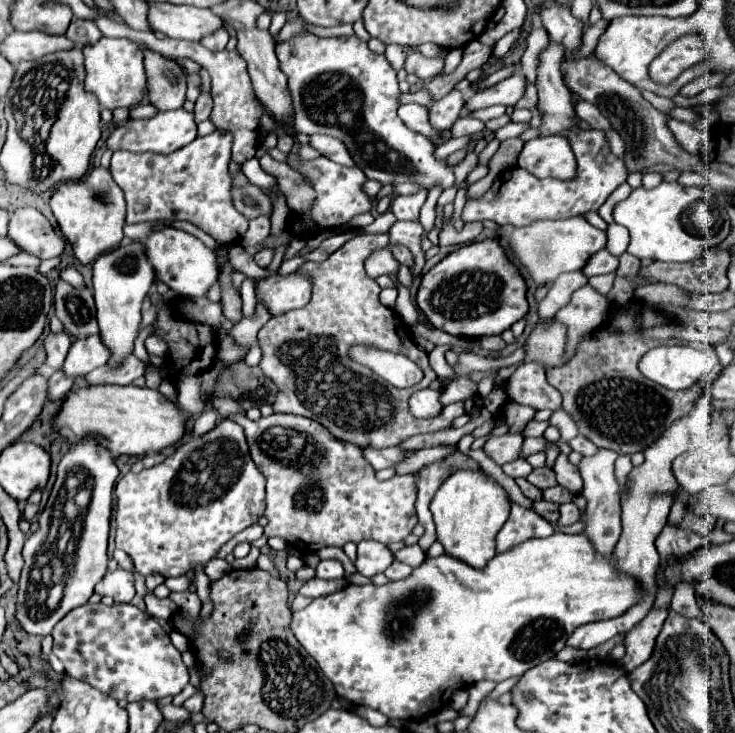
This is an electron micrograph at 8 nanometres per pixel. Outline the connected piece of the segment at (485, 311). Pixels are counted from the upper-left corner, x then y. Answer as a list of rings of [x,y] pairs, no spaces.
[[[482,240],[456,248],[428,274],[424,274],[418,288],[418,308],[426,320],[458,338],[482,338],[502,334],[528,312],[526,280],[518,268],[508,260],[500,240]]]

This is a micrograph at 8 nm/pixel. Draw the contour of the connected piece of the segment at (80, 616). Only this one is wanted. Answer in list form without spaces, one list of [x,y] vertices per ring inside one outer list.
[[[84,604],[74,608],[74,612],[66,614],[64,620],[58,622],[58,628],[52,632],[54,646],[52,652],[60,658],[66,668],[66,674],[88,682],[92,688],[116,698],[116,700],[160,700],[164,696],[176,696],[188,682],[190,674],[182,662],[180,652],[172,646],[168,632],[144,610],[134,604]]]

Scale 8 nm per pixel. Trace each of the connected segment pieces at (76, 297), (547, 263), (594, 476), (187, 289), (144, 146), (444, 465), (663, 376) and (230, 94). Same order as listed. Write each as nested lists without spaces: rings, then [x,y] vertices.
[[[64,280],[54,286],[54,310],[64,330],[74,338],[86,338],[98,332],[96,306],[90,288],[74,288]]]
[[[574,216],[566,220],[538,220],[524,228],[504,226],[500,228],[500,236],[508,238],[508,244],[514,248],[516,256],[528,268],[536,284],[552,282],[562,272],[582,270],[588,258],[606,246],[606,232],[594,228],[590,222],[586,222],[584,216]]]
[[[600,448],[594,456],[582,458],[580,462],[580,474],[584,480],[584,490],[582,496],[586,498],[586,536],[592,540],[594,548],[600,554],[612,554],[614,546],[620,538],[622,532],[622,522],[620,522],[620,484],[614,476],[614,462],[618,454],[614,450]]]
[[[172,226],[160,228],[160,230],[152,232],[144,244],[146,244],[146,256],[148,256],[150,264],[154,266],[158,278],[180,296],[186,296],[186,298],[188,296],[206,296],[208,288],[218,278],[214,252],[210,248],[206,248],[196,236],[192,236],[184,230],[178,230]]]
[[[184,108],[170,110],[170,112],[158,112],[154,118],[146,120],[128,120],[110,134],[106,140],[108,150],[130,150],[130,152],[156,152],[156,154],[170,154],[186,144],[190,144],[196,138],[196,122],[190,112]]]
[[[456,450],[454,454],[450,454],[448,458],[440,460],[440,462],[432,462],[424,468],[420,468],[416,472],[418,480],[416,480],[416,490],[418,490],[418,498],[416,498],[416,512],[418,512],[418,520],[420,524],[426,528],[424,536],[418,540],[420,548],[426,552],[430,548],[430,544],[434,544],[436,534],[434,534],[434,526],[432,526],[432,512],[428,510],[428,504],[432,500],[432,496],[436,494],[436,490],[444,484],[444,480],[458,472],[458,470],[482,470],[480,464],[476,460],[472,460],[470,456],[462,454],[460,450]]]
[[[656,346],[640,360],[640,370],[646,378],[670,390],[684,390],[716,364],[718,356],[712,348],[698,350],[692,346]]]
[[[100,16],[96,20],[96,25],[103,36],[106,37],[126,37],[136,42],[144,42],[148,44],[148,48],[152,48],[154,52],[160,52],[164,56],[170,58],[190,58],[194,62],[198,62],[202,68],[208,70],[210,78],[212,78],[212,98],[214,98],[214,108],[210,114],[210,122],[218,128],[218,130],[228,130],[232,134],[232,158],[242,164],[248,158],[256,156],[256,150],[260,146],[258,140],[258,118],[264,114],[262,108],[258,106],[258,102],[254,100],[254,90],[252,90],[252,82],[246,70],[246,62],[238,56],[236,50],[228,52],[212,52],[208,48],[204,48],[200,42],[186,42],[186,40],[170,40],[170,38],[162,38],[158,40],[154,36],[154,32],[138,32],[133,30],[126,24],[116,23],[106,16]]]

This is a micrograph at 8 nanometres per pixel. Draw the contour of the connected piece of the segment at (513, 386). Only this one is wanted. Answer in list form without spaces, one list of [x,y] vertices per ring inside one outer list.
[[[524,362],[522,368],[516,368],[504,384],[494,386],[492,392],[482,398],[484,408],[490,414],[502,412],[502,402],[506,396],[508,402],[524,404],[534,410],[558,410],[562,406],[562,396],[554,386],[546,382],[544,370],[546,368],[542,364]]]

